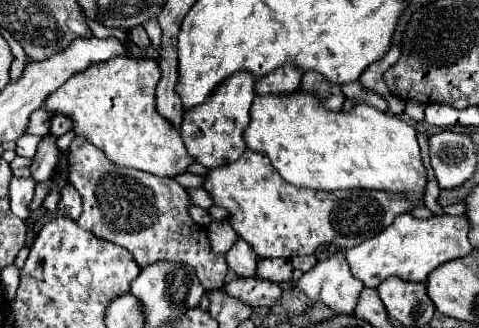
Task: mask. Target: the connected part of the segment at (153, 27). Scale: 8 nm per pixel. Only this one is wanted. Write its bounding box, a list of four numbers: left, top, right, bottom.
[143,18,162,51]

